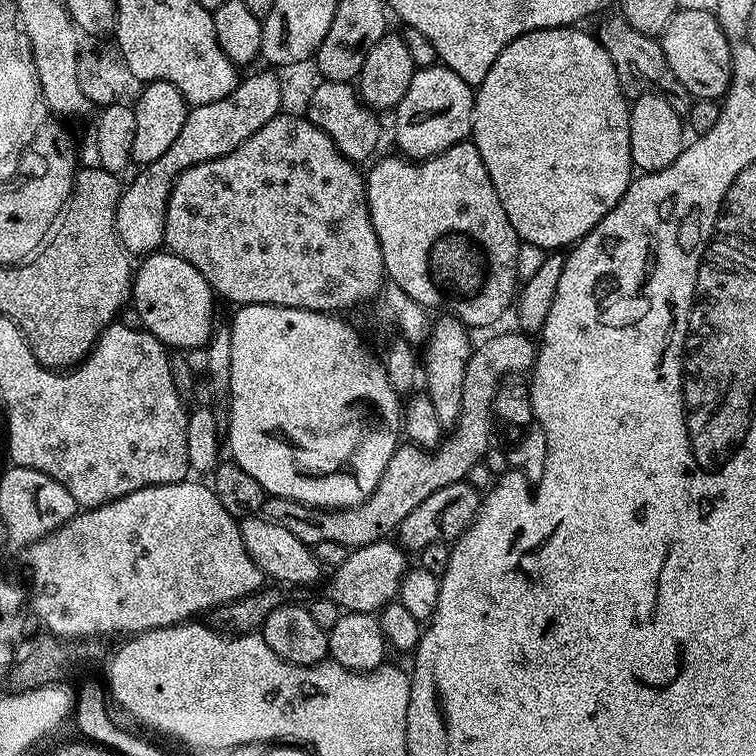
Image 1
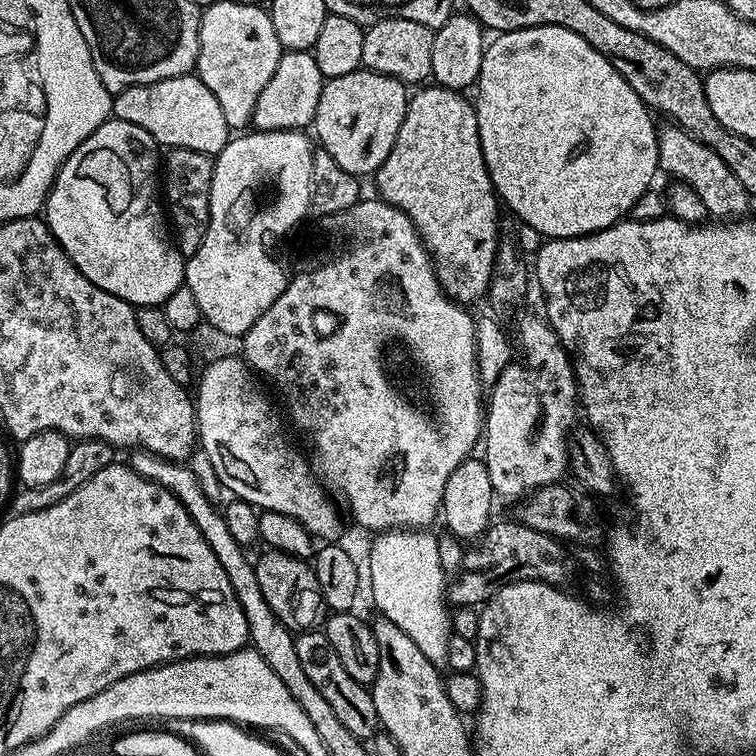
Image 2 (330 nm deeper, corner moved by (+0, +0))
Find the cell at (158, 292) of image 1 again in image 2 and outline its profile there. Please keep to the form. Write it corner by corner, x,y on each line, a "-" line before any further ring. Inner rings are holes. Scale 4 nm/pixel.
115,118
102,122
102,126
98,126
98,130
94,130
94,134
90,134
90,138
86,138
86,142
82,142
58,170
42,209
44,223
70,262
74,262
74,266
78,266
78,270
94,282
94,286
133,306
163,306
166,298
170,298
170,294
184,283
186,257
180,253
170,235
170,224
158,199
162,192
158,179
162,156
156,151
156,139
142,130
142,126

